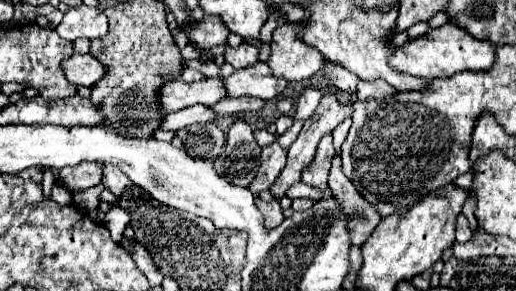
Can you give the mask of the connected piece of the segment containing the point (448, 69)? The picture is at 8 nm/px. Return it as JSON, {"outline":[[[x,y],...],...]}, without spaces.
{"outline":[[[449,22],[439,28],[433,28],[427,34],[423,34],[421,38],[409,40],[405,46],[397,48],[393,58],[389,58],[389,64],[403,74],[419,76],[429,82],[433,78],[449,78],[463,70],[489,70],[495,62],[495,48],[497,46],[493,42],[477,40],[477,38],[469,36],[469,32],[465,32],[461,26]]]}

